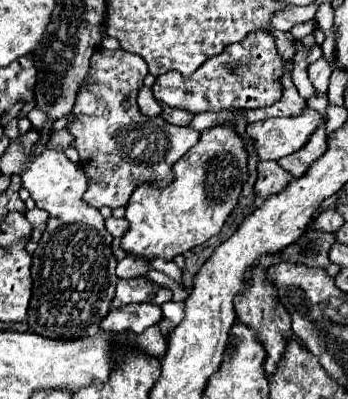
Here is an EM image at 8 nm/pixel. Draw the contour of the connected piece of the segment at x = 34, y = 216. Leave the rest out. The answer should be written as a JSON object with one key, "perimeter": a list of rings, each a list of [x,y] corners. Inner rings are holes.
{"perimeter":[[[34,207],[32,211],[28,211],[28,213],[26,213],[26,219],[34,223],[34,231],[32,231],[32,241],[36,243],[36,241],[40,239],[42,231],[46,229],[46,219],[48,219],[48,213],[46,213],[46,211],[42,211],[42,209],[38,209],[38,207]]]}

